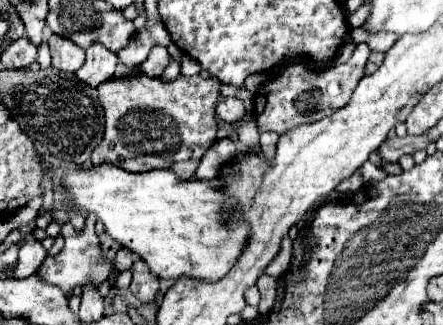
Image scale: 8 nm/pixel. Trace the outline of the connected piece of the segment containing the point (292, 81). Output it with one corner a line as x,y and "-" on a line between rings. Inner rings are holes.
359,44
353,56
341,66
315,66
307,62
293,62
289,64
283,74
275,80
263,84
255,94
255,116
261,132
277,132
282,135
285,130
295,126
317,122
329,116
333,110
345,106
363,76
363,68
369,56
367,44
-
315,66
315,68
313,68

